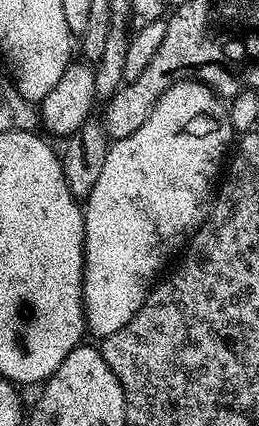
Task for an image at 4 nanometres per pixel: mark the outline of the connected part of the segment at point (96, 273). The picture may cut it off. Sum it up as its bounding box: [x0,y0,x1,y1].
[82,81,233,339]

